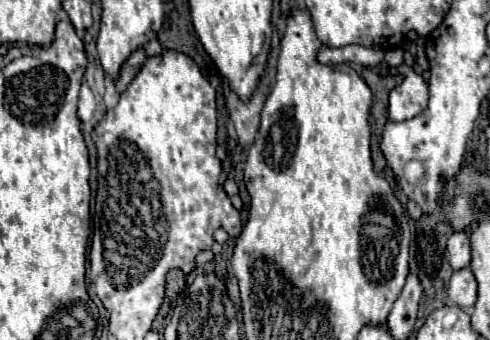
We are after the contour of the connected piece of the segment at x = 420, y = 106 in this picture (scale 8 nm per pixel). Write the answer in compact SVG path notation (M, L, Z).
M400 64L398 72L404 76L404 82L390 92L390 122L404 122L418 116L424 110L424 104L428 102L428 84L424 82L424 78L406 64Z

